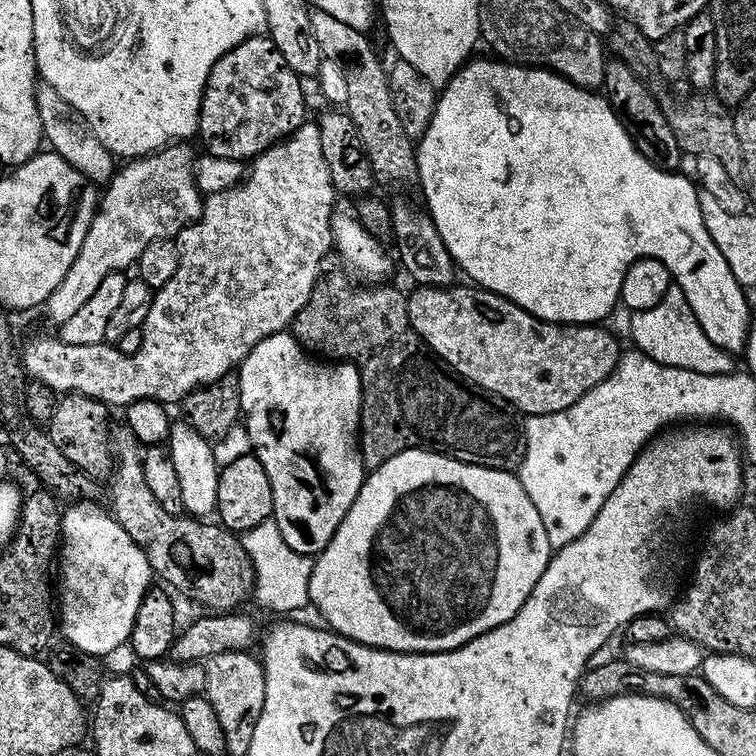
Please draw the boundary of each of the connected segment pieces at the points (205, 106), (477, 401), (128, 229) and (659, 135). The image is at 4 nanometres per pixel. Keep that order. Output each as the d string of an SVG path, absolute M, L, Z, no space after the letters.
M267 34L251 36L222 54L206 78L200 103L198 140L214 158L251 162L306 122L301 77L286 66Z
M330 254L326 258L322 258L320 273L314 282L314 290L310 290L310 298L306 298L306 306L302 306L302 310L298 310L298 314L292 320L290 331L292 337L304 347L305 352L315 354L320 358L327 358L332 362L351 362L355 364L360 375L358 447L360 456L364 460L365 469L371 470L382 466L382 462L386 462L394 454L405 452L408 448L425 448L427 452L441 452L443 456L453 456L455 460L461 460L467 464L477 464L483 468L501 468L503 472L512 472L519 469L523 462L524 451L527 450L527 444L524 441L524 425L516 409L502 398L498 398L498 394L494 394L490 390L482 390L474 382L462 378L462 374L454 371L445 360L438 358L438 354L434 354L434 350L430 350L430 346L426 346L426 342L422 342L420 335L410 326L408 298L403 291L400 293L398 289L391 288L391 283L388 282L376 282L371 285L373 288L363 288L363 283L357 282L358 284L355 284L344 272L348 273L345 265L336 254Z
M177 142L169 144L167 148L159 152L152 152L149 156L137 156L129 159L128 164L119 169L108 181L99 197L96 213L90 222L90 230L86 230L86 238L82 238L82 250L78 250L78 258L70 262L70 270L66 270L66 278L58 282L54 294L44 301L43 311L48 311L48 316L56 326L66 322L70 314L78 311L78 306L93 296L94 290L106 274L111 272L124 272L131 269L136 259L155 240L170 240L180 235L180 231L187 224L193 224L204 209L204 200L200 188L196 185L196 161L197 157L192 156L191 143Z
M609 59L604 66L604 82L602 85L602 95L612 109L615 110L620 121L623 122L624 128L627 129L632 136L632 140L635 143L636 148L643 156L651 162L652 165L657 166L658 169L663 172L675 172L681 166L682 159L684 159L684 153L678 146L678 140L674 136L674 132L669 126L669 120L665 109L659 106L655 96L650 92L651 88L645 81L638 78L632 70L630 70L627 61L623 59L612 60Z

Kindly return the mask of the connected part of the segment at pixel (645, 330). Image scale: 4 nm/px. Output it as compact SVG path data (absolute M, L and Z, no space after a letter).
M671 284L658 306L650 306L650 310L631 313L632 340L637 349L645 352L654 362L674 366L682 370L694 370L698 374L728 374L733 371L733 357L723 352L706 334L702 334L702 326L698 326L698 318L694 318L694 310L690 310L690 302L686 302L686 294L677 284Z

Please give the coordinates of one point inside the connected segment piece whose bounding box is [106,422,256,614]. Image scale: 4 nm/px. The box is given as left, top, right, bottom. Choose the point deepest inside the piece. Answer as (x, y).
(207, 562)

